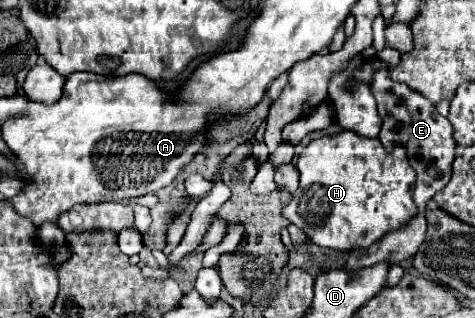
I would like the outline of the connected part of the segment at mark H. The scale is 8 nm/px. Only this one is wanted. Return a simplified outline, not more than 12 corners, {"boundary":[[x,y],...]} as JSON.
{"boundary":[[312,140],[282,208],[312,244],[368,248],[416,216],[402,146]]}

